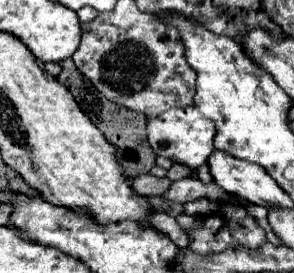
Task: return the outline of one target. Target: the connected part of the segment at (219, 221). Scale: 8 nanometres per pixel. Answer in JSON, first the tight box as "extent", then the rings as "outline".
{"extent":[188,204,266,256],"outline":[[[224,204],[216,214],[202,218],[202,222],[204,228],[188,232],[192,238],[188,248],[204,256],[236,246],[258,248],[266,242],[264,230],[252,216],[246,214],[242,206]]]}

